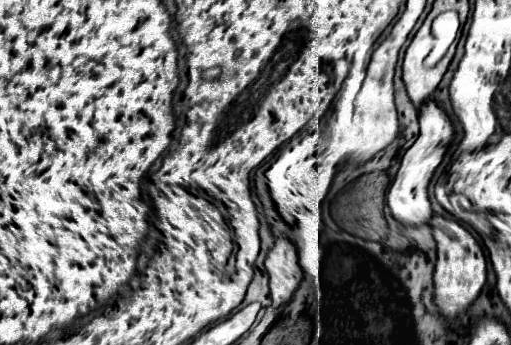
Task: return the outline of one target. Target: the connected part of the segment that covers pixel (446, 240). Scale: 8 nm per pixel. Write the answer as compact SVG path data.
M434 213L428 225L432 227L432 233L438 245L438 261L436 261L436 271L434 271L434 303L442 315L454 319L474 303L480 289L484 287L486 257L478 239L456 219L446 219Z

